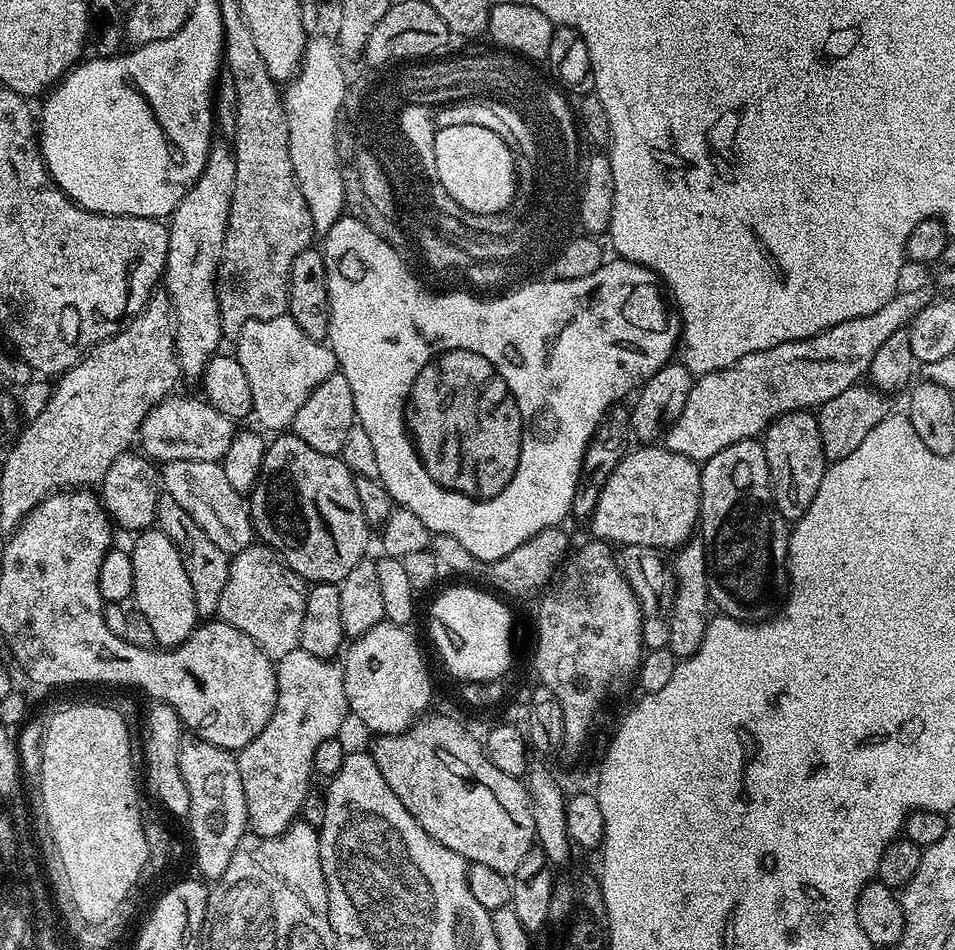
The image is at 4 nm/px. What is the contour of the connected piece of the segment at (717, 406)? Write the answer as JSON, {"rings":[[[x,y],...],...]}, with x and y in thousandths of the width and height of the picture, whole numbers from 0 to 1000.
{"rings":[[[951,303],[948,307],[946,304],[939,306],[938,311],[932,314],[932,318],[928,318],[928,322],[915,324],[911,331],[896,332],[892,337],[876,341],[868,340],[864,349],[853,348],[848,356],[819,360],[815,364],[806,364],[806,368],[794,368],[790,373],[781,373],[781,377],[773,377],[773,381],[756,389],[748,389],[732,397],[726,403],[723,419],[718,419],[718,427],[714,427],[714,436],[710,436],[708,443],[695,456],[694,471],[724,484],[736,486],[748,482],[752,474],[769,469],[769,465],[795,460],[808,443],[823,437],[824,434],[857,431],[859,426],[869,422],[869,419],[874,419],[882,412],[899,405],[908,397],[911,381],[915,381],[915,373],[919,373],[924,360],[928,360],[932,352],[950,346],[955,336],[973,318],[974,312],[970,304]]]}

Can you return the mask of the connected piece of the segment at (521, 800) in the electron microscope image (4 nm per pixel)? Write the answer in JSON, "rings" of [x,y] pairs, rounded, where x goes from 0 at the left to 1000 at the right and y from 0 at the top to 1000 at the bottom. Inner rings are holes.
{"rings":[[[448,752],[443,756],[437,757],[436,761],[430,762],[423,771],[418,771],[412,775],[394,775],[391,778],[392,781],[387,784],[387,791],[392,802],[396,802],[396,811],[400,811],[400,819],[404,819],[404,827],[408,827],[408,832],[413,832],[413,836],[417,836],[417,844],[421,844],[421,848],[425,848],[425,853],[429,853],[434,865],[438,865],[438,869],[442,869],[442,874],[446,874],[446,878],[450,878],[450,882],[454,886],[475,895],[475,899],[480,899],[488,906],[504,909],[505,912],[513,912],[513,916],[529,920],[542,916],[542,912],[547,908],[547,903],[551,903],[551,899],[558,896],[559,885],[561,884],[557,844],[552,828],[541,818],[526,815],[526,811],[521,811],[521,806],[517,806],[517,802],[513,802],[511,793],[507,791],[506,782],[502,778],[497,779],[480,759],[472,758],[469,754],[452,753]]]}

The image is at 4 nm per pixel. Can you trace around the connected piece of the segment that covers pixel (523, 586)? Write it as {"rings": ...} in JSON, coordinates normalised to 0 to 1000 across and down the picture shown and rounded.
{"rings":[[[584,554],[581,556],[570,556],[559,566],[553,567],[547,575],[536,579],[534,583],[527,584],[526,587],[515,591],[496,587],[488,579],[488,575],[484,575],[474,563],[466,560],[455,561],[450,574],[450,580],[453,581],[457,589],[460,591],[466,601],[471,600],[477,604],[495,605],[505,611],[503,612],[504,614],[513,615],[511,617],[521,622],[525,626],[538,629],[555,629],[558,626],[559,629],[564,626],[574,617],[572,606],[576,604],[578,596],[586,596],[596,579],[595,566],[588,556]]]}

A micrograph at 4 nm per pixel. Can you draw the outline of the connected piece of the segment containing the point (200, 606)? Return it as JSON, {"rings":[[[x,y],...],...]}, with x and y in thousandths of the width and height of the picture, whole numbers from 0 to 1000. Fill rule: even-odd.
{"rings":[[[175,520],[169,521],[163,534],[163,552],[166,559],[172,560],[178,566],[178,571],[182,571],[191,587],[191,596],[195,596],[195,605],[199,608],[199,617],[203,621],[206,649],[225,649],[228,629],[237,618],[240,582],[228,579],[228,575],[224,575],[224,571],[220,571],[220,566],[212,562],[212,554],[207,554],[207,549],[203,549],[203,545],[199,545],[199,541],[195,541],[195,537],[191,537],[191,533],[186,533],[186,528],[182,528],[182,524]]]}

